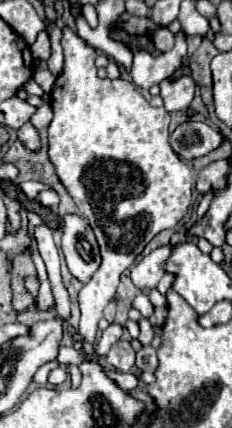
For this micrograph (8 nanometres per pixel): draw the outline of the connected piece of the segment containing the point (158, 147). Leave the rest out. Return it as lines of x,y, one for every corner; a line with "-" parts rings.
70,27
62,29
64,67
56,77
50,93
54,119
48,127
48,157
60,183
74,199
78,211
88,219
102,255
102,265
94,273
92,281
78,293
80,303
80,327
78,333
84,341
94,343
98,333
98,321
102,319
104,307
114,299
120,275
134,263
136,255
142,253
146,243
164,229
172,229
188,211
192,203
192,171
168,145
168,123
170,115
164,109
152,107
134,87
124,79
100,78
96,75
94,59
96,51

